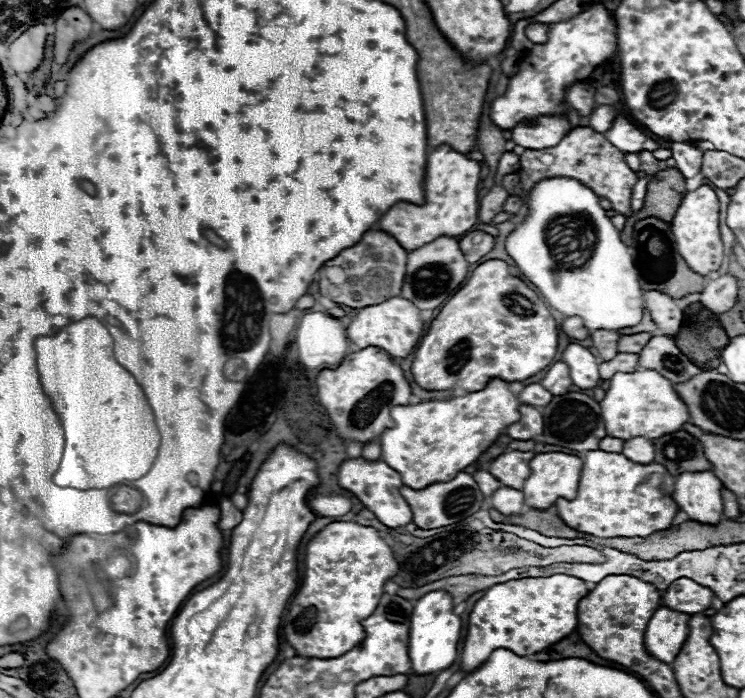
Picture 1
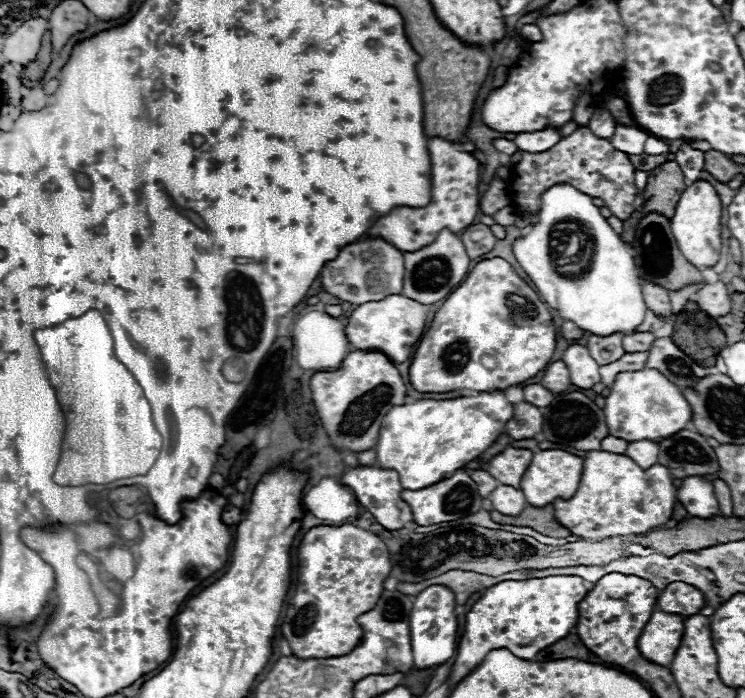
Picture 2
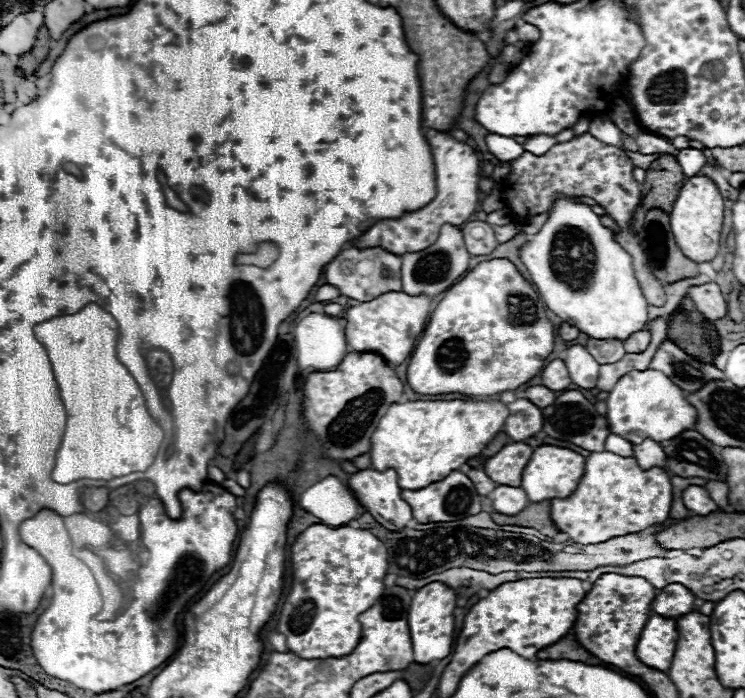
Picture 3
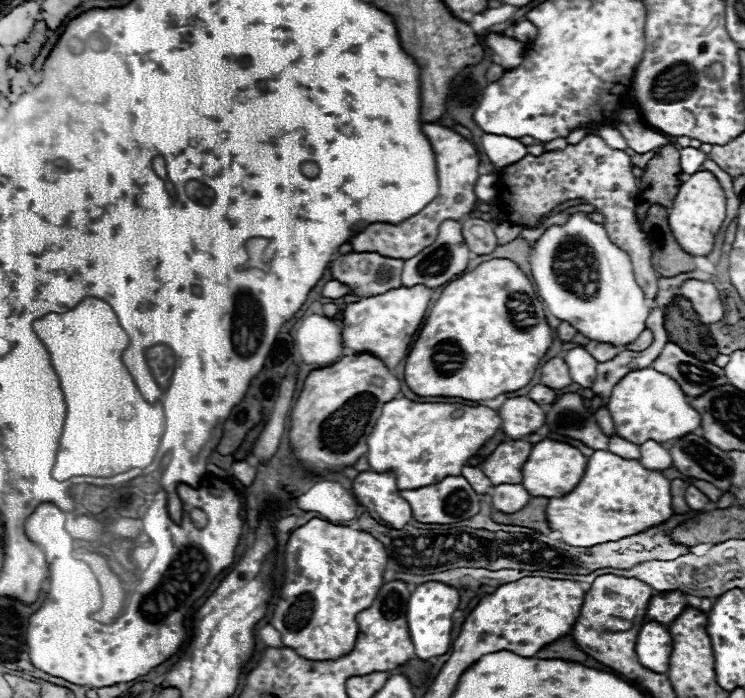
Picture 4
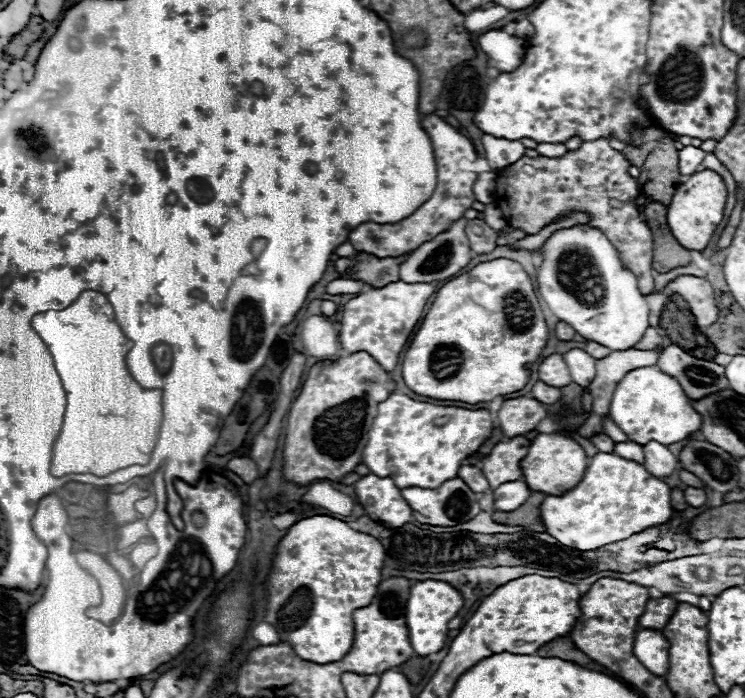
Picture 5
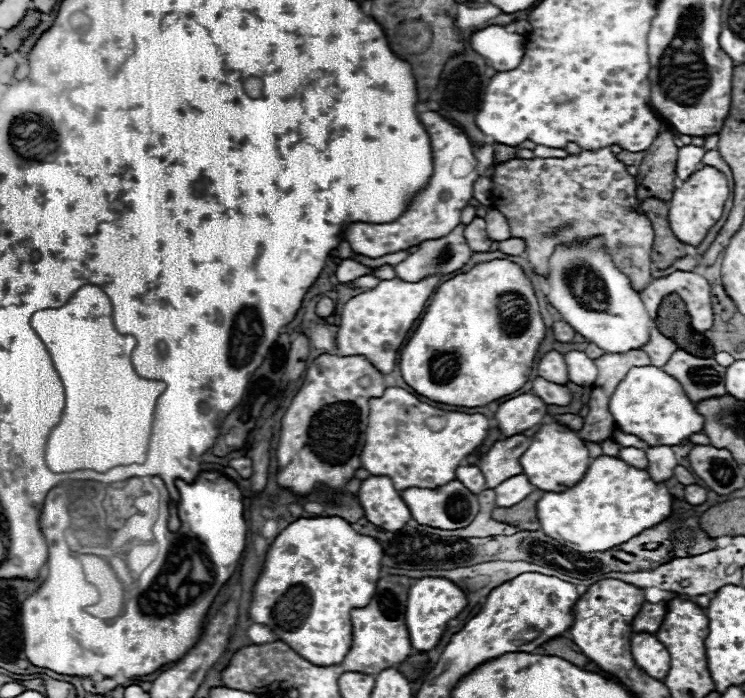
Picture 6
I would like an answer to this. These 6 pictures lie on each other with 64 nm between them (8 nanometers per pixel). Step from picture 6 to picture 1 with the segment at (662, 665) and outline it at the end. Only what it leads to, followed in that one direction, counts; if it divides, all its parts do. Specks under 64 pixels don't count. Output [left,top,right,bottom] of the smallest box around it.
[644,608,690,664]

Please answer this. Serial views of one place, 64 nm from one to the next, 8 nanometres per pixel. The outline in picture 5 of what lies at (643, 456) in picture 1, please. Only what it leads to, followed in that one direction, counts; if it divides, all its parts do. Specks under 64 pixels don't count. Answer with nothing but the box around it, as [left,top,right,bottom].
[642,442,678,478]

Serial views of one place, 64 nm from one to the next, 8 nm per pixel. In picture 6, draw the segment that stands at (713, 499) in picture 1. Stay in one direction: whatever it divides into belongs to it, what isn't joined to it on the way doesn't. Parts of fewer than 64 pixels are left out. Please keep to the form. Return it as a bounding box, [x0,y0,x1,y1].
[684,484,706,504]

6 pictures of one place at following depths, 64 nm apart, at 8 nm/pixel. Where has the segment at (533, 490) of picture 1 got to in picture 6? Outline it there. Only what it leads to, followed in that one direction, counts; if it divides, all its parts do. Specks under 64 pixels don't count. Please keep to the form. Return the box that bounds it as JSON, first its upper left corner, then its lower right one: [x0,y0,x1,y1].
[520,420,590,492]

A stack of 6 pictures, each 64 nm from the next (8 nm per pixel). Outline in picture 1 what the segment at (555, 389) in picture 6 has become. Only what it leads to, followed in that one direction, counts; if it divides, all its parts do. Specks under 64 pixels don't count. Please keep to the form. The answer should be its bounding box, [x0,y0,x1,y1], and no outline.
[522,384,554,406]

